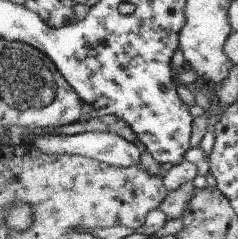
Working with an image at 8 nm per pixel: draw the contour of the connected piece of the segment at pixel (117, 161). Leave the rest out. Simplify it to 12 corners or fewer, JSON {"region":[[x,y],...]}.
{"region":[[113,132],[45,135],[43,154],[81,155],[119,168],[139,149]]}

